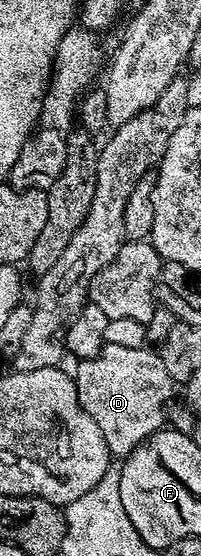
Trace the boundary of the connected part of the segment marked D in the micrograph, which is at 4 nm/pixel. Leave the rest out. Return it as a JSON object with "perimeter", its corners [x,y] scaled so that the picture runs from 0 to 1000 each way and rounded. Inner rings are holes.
{"perimeter":[[[562,617],[522,619],[507,631],[498,631],[468,644],[418,646],[393,649],[378,656],[378,669],[368,667],[363,683],[378,689],[378,707],[393,712],[393,727],[438,745],[448,752],[468,754],[468,759],[483,761],[488,770],[507,775],[507,784],[527,791],[532,806],[542,815],[582,824],[612,824],[662,811],[706,793],[731,791],[771,777],[791,777],[801,770],[821,764],[836,736],[826,737],[826,727],[841,723],[866,698],[876,698],[876,687],[846,680],[846,673],[831,671],[826,655],[806,649],[796,637],[756,626],[711,624],[637,624],[637,622],[592,622]]]}

